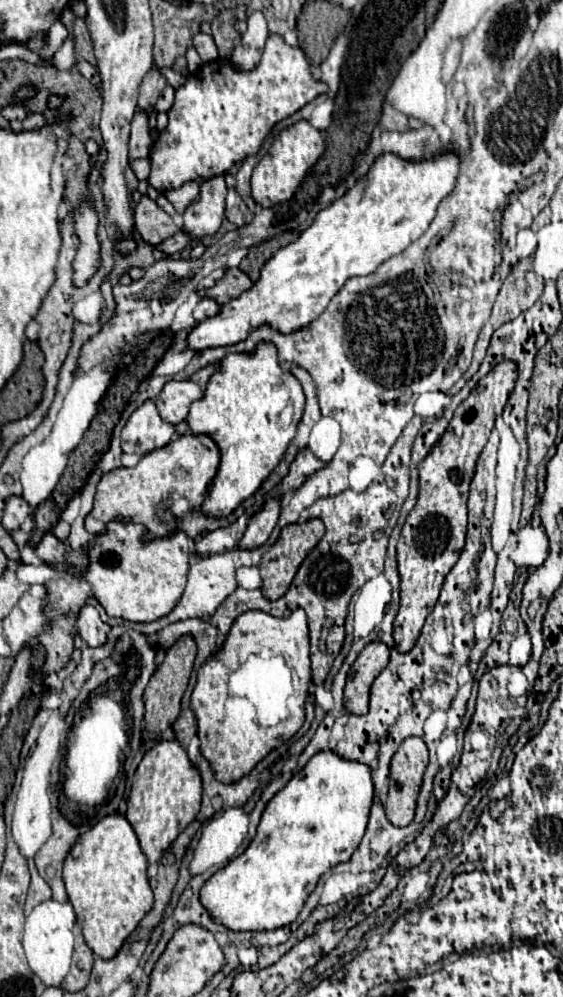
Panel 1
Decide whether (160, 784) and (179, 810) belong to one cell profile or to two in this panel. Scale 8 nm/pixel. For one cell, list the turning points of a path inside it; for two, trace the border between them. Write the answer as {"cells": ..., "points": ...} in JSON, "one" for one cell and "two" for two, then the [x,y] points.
{"cells":"one","points":[[169,795]]}

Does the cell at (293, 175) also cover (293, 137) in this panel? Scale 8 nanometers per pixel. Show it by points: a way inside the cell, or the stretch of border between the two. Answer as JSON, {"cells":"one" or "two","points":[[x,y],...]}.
{"cells":"one","points":[[296,172]]}

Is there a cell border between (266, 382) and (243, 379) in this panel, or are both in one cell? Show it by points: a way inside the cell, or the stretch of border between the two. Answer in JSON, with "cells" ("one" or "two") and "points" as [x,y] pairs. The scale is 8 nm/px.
{"cells":"one","points":[[255,378]]}

